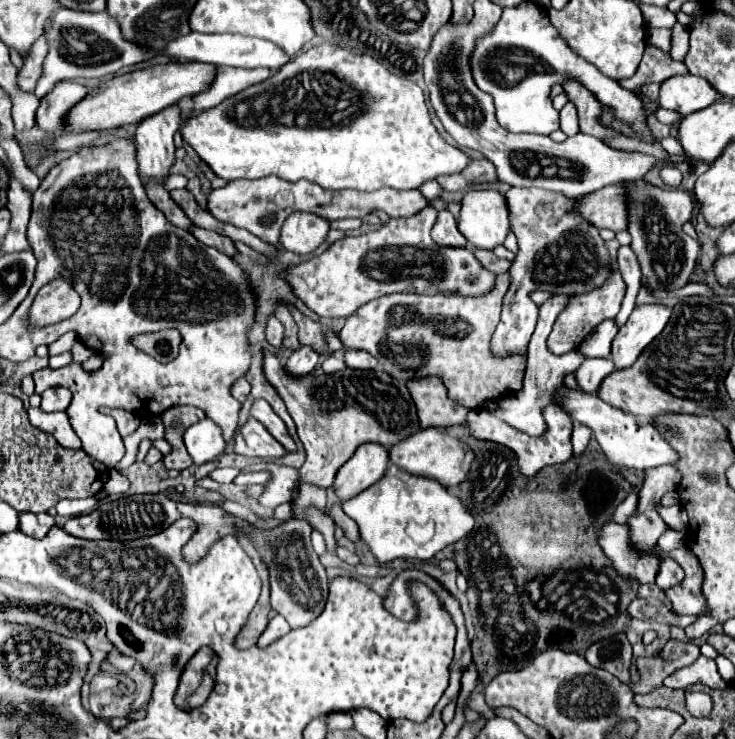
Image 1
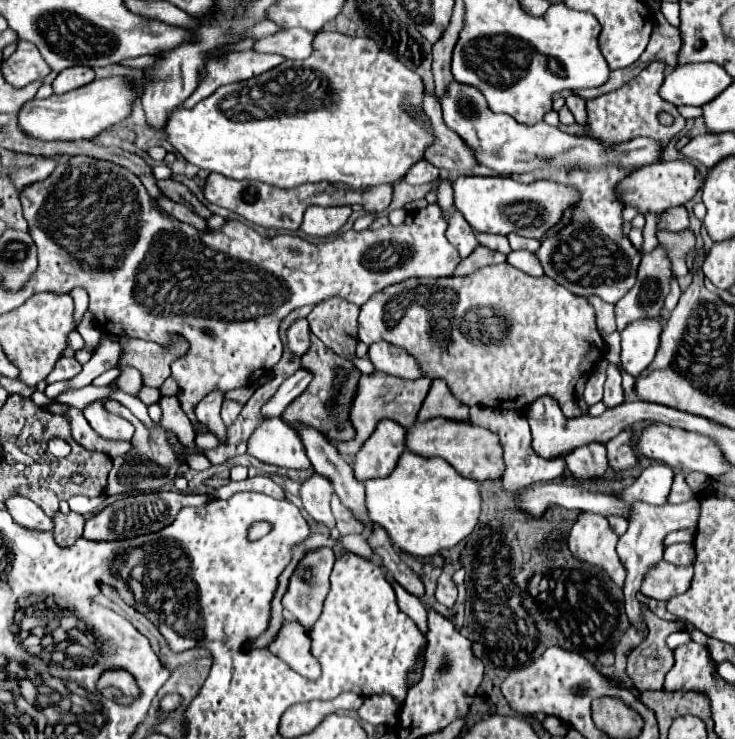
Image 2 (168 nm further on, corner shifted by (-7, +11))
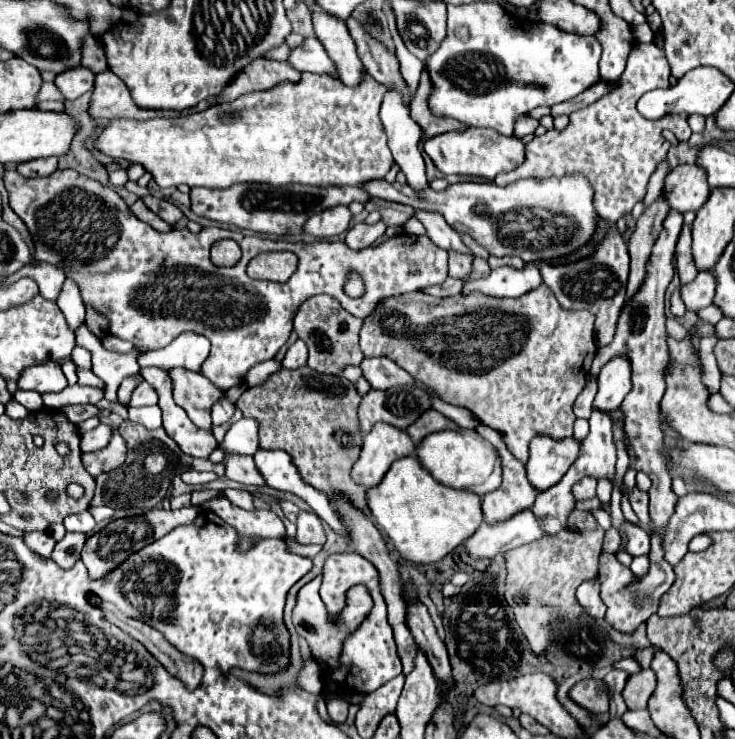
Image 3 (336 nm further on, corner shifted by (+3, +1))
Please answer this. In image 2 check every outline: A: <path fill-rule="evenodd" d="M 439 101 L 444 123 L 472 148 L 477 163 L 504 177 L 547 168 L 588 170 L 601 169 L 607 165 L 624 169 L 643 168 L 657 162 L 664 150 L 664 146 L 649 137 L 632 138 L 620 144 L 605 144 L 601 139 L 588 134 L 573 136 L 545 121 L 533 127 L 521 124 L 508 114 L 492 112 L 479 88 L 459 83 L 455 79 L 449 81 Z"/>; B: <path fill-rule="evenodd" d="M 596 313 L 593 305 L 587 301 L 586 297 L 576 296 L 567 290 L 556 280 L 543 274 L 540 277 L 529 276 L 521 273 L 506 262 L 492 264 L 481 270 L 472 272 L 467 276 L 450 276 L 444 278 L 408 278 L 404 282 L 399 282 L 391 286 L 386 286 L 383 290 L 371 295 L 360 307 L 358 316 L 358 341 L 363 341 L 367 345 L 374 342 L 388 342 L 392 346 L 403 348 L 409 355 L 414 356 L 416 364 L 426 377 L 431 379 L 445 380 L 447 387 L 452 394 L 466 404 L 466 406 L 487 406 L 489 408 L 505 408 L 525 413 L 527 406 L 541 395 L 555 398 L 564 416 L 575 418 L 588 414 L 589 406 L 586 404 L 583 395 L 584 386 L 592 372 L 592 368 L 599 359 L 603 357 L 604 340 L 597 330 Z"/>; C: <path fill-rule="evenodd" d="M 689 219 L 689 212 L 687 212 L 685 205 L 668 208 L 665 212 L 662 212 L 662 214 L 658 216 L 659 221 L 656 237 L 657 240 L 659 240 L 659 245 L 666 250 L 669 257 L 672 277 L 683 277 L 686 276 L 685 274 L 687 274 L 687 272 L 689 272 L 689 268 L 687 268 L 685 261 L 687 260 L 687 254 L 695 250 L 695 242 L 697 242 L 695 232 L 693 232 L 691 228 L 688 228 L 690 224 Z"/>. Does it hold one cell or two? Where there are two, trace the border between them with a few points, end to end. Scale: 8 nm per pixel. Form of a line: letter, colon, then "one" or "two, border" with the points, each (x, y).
A: one
B: one
C: two, border (687, 227), (680, 230), (671, 230), (665, 227), (658, 228)

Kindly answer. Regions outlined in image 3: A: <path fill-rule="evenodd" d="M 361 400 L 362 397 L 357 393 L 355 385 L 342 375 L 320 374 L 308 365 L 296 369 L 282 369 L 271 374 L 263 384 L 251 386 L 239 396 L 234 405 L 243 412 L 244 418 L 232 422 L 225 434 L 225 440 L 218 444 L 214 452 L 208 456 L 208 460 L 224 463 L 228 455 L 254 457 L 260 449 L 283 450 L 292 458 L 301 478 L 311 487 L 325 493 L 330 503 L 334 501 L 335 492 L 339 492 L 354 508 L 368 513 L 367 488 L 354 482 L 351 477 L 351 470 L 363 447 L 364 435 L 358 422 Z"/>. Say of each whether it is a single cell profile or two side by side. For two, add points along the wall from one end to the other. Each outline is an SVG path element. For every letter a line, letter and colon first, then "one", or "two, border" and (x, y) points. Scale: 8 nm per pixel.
A: two, border (244, 417), (251, 417), (258, 423), (257, 436), (260, 448)

